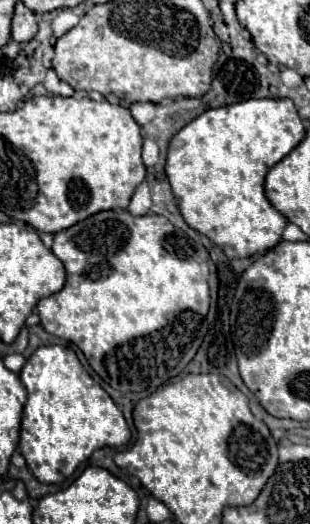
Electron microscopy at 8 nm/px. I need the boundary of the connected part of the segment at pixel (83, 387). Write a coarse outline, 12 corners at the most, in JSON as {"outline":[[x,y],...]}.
{"outline":[[38,347],[18,449],[64,483],[130,441],[122,411],[74,349]]}

